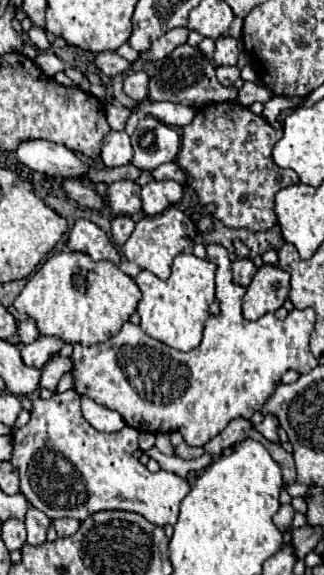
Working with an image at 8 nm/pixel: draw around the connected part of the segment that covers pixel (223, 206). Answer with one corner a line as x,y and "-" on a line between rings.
220,102
200,108
194,120
182,130
178,166
188,174
188,186
198,198
198,206
214,204
214,218
226,228
246,228
264,232
276,226
274,196
278,190
298,180
294,170
278,168
272,162
272,148
282,138
282,130
272,128
264,116
252,114
238,102

